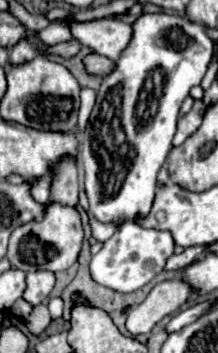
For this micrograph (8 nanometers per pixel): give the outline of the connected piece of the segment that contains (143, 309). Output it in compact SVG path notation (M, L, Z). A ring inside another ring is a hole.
M162 281L158 283L148 297L128 311L126 315L126 329L136 337L140 333L150 333L156 323L160 323L164 317L178 311L190 295L188 285L184 281Z

